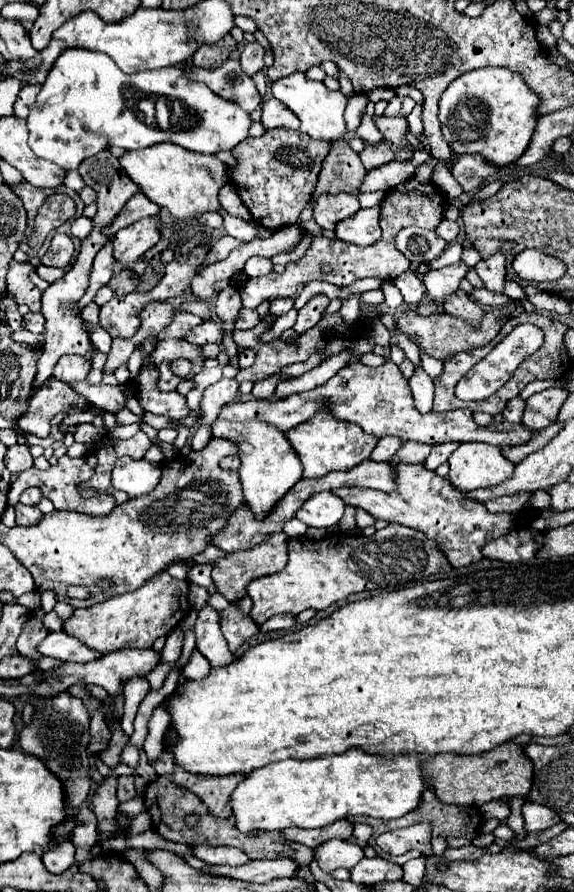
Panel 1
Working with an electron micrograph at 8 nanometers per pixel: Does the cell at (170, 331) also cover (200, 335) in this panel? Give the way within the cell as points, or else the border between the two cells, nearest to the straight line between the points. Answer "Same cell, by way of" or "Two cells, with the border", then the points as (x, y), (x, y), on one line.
Two cells, with the border (183, 338), (187, 334), (187, 331), (189, 331), (189, 329), (199, 326), (204, 320)

